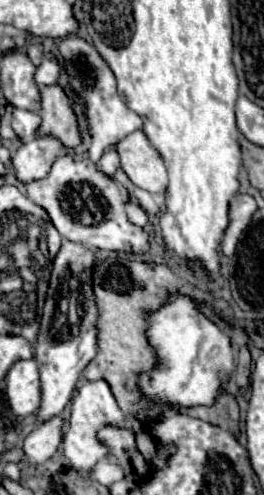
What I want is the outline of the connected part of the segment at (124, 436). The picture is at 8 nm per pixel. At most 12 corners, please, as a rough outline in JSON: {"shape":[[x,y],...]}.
{"shape":[[104,427],[98,437],[116,461],[130,461],[134,433]]}

